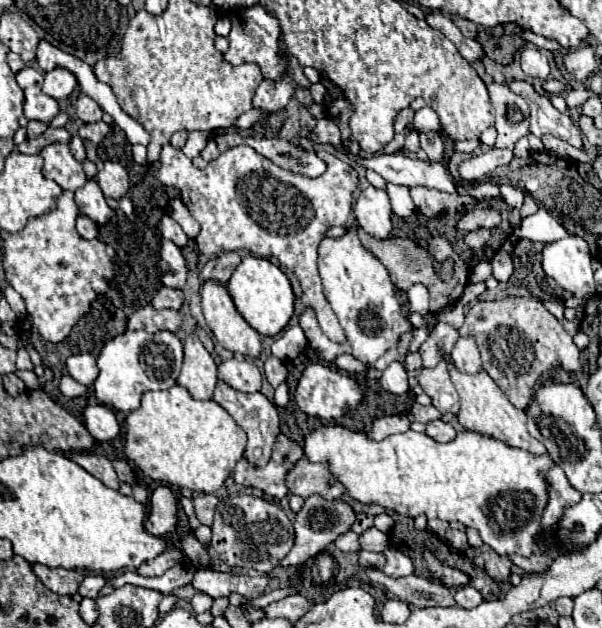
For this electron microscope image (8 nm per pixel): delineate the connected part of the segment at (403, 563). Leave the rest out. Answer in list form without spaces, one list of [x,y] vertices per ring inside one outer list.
[[[388,546],[384,550],[386,556],[386,566],[384,566],[384,574],[390,578],[402,578],[402,576],[410,576],[414,572],[412,560],[408,556],[404,556],[402,552],[398,552],[396,548]]]

